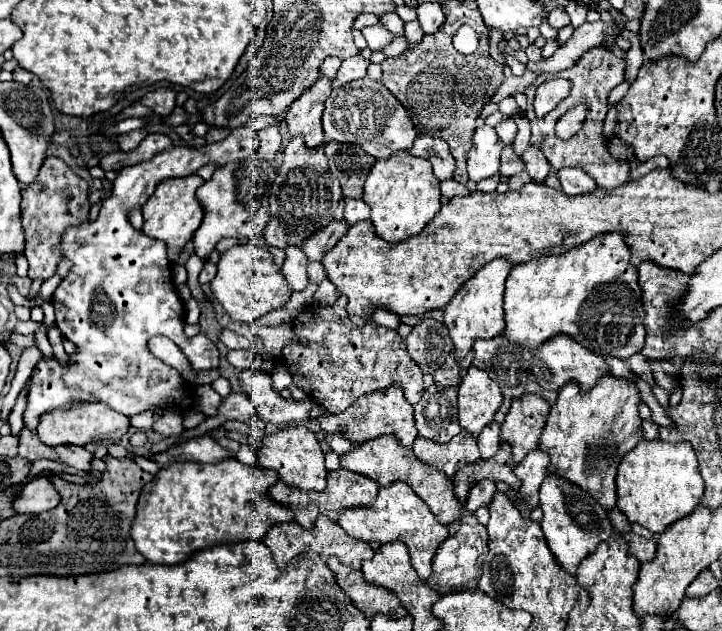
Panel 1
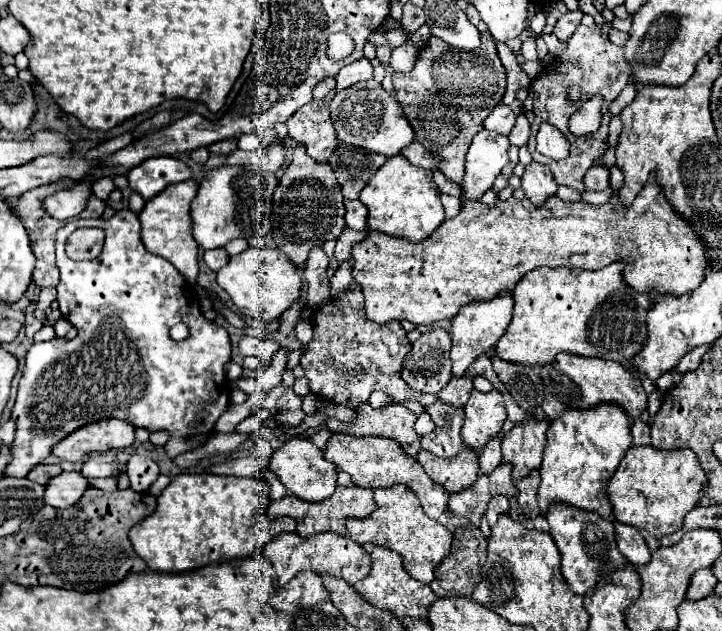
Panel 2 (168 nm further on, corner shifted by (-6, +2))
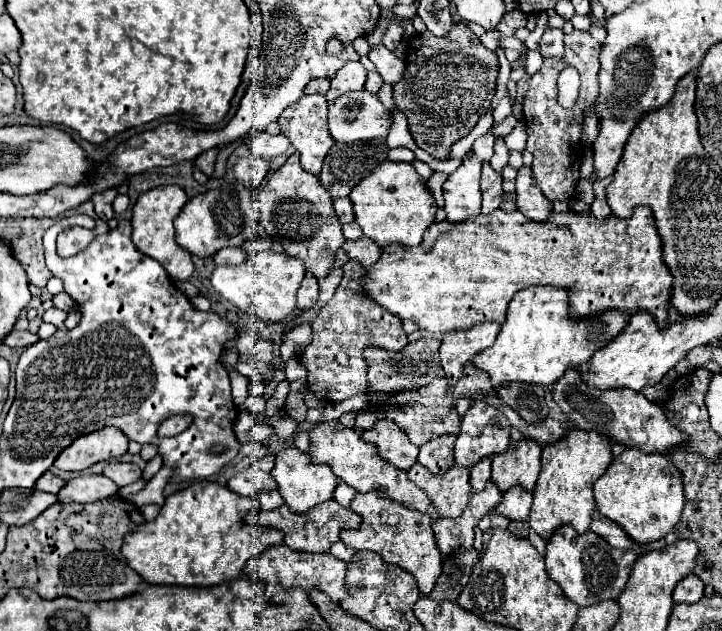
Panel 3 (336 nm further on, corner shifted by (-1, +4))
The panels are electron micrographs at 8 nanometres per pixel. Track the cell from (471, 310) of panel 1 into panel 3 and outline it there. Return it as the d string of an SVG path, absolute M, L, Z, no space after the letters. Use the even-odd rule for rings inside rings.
M485 321L483 325L475 325L475 329L467 333L447 333L439 347L441 367L445 371L445 379L449 385L455 385L463 373L463 367L483 349L495 343L501 327Z

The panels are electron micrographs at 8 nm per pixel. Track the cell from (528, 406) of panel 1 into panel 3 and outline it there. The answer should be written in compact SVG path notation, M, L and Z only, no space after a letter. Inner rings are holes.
M521 439L511 445L513 447L507 449L507 453L493 457L491 481L501 493L515 485L531 493L541 471L541 445L531 439Z

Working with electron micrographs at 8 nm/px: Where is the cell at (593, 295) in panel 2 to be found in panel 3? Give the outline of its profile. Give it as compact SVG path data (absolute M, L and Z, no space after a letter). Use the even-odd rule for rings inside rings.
M551 285L515 293L507 309L507 321L501 327L495 345L477 353L471 361L477 369L489 375L493 389L505 387L513 381L543 387L555 383L567 369L581 369L587 365L591 353L617 337L629 319L629 315L607 311L593 319L571 321L567 313L567 299L567 289L551 289Z

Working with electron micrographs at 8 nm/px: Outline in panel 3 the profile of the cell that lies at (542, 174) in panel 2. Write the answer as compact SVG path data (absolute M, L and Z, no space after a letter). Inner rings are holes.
M522 166L518 170L515 180L515 193L517 193L517 209L529 219L529 221L539 221L547 223L549 215L553 213L551 201L547 197L539 197L539 187L537 187L531 167Z

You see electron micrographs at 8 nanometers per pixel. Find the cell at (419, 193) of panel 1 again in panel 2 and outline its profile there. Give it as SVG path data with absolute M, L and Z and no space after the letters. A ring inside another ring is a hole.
M404 155L390 157L380 171L372 175L360 201L368 207L368 227L378 229L390 237L402 237L408 241L422 241L432 235L444 221L444 207L440 203L440 191L434 183L432 171L414 167Z

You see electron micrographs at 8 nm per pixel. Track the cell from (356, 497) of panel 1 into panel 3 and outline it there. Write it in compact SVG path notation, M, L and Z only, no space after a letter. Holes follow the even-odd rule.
M327 501L327 503L311 509L311 513L301 513L301 515L291 513L287 509L287 505L283 505L275 511L261 511L259 517L257 517L257 525L259 527L269 525L269 527L275 527L275 529L283 531L283 535L285 535L283 543L293 551L327 553L329 547L339 541L339 533L343 529L359 529L361 517L357 513L351 513L351 509L347 509L347 507L341 507L337 501Z

